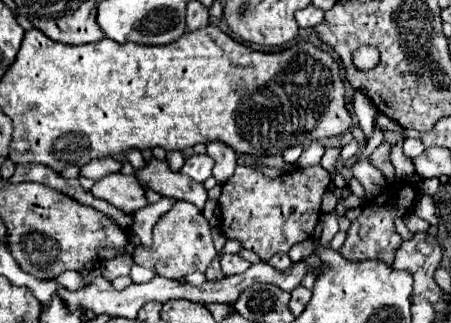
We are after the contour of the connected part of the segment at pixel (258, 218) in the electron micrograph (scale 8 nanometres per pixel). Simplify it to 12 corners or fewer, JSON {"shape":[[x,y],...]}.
{"shape":[[238,166],[220,230],[262,262],[314,234],[330,172]]}

